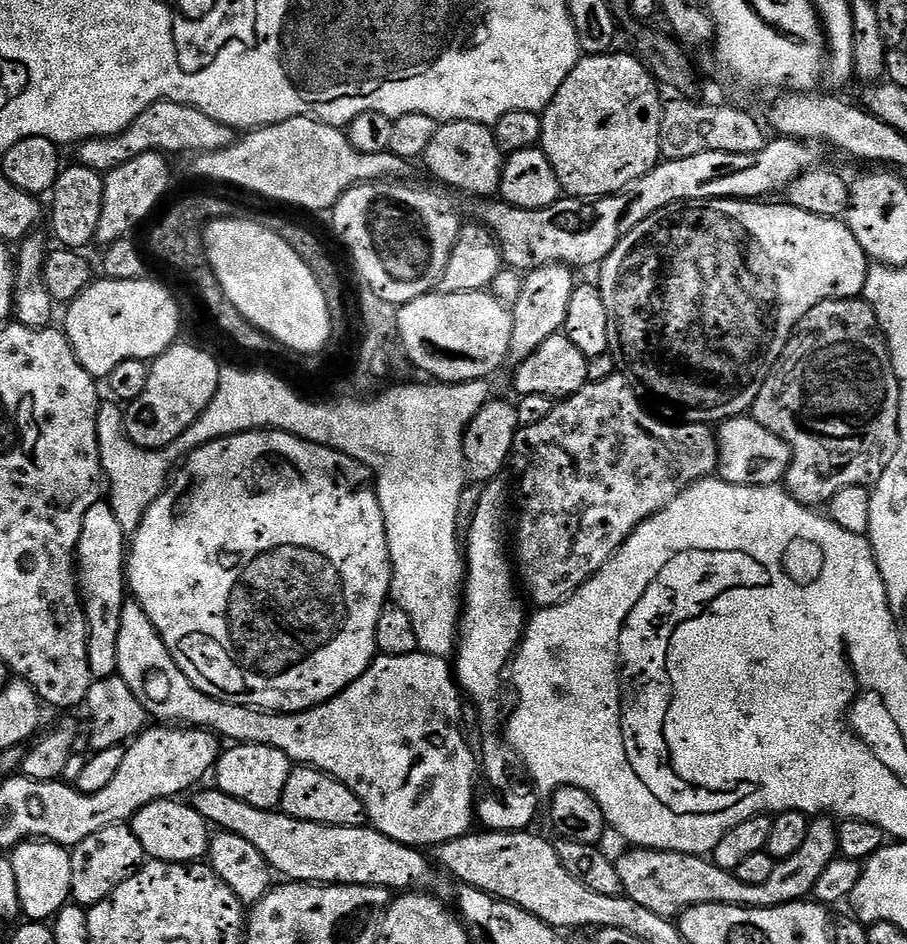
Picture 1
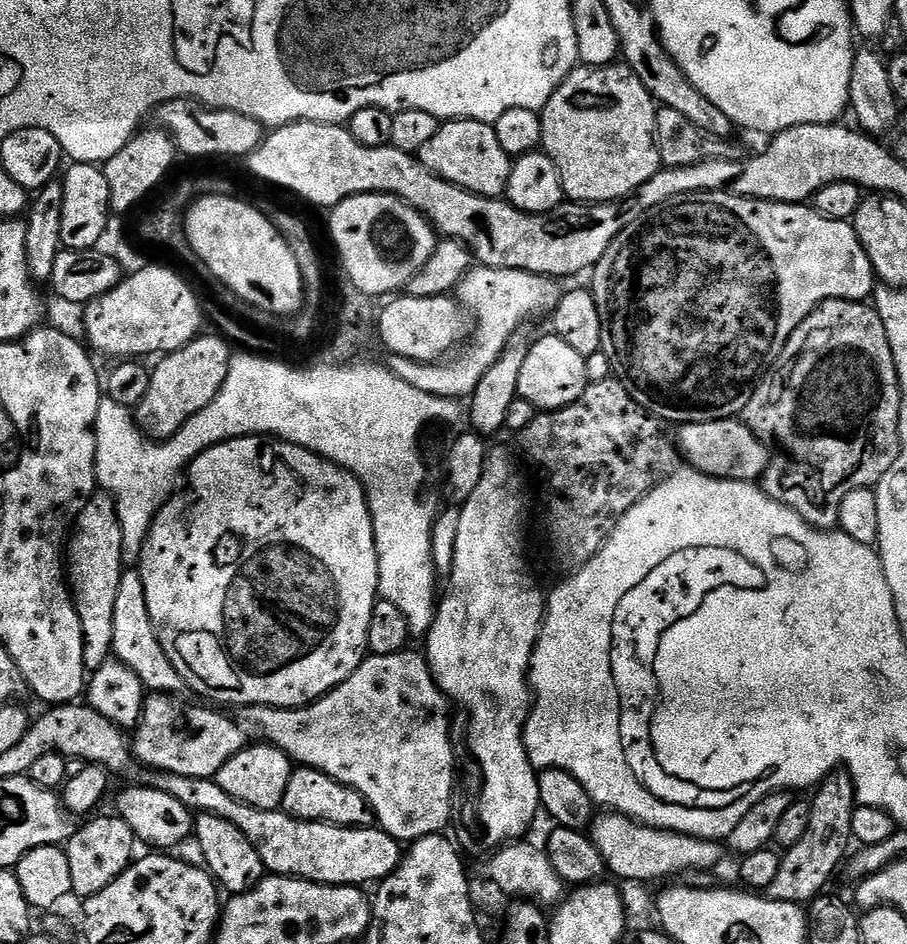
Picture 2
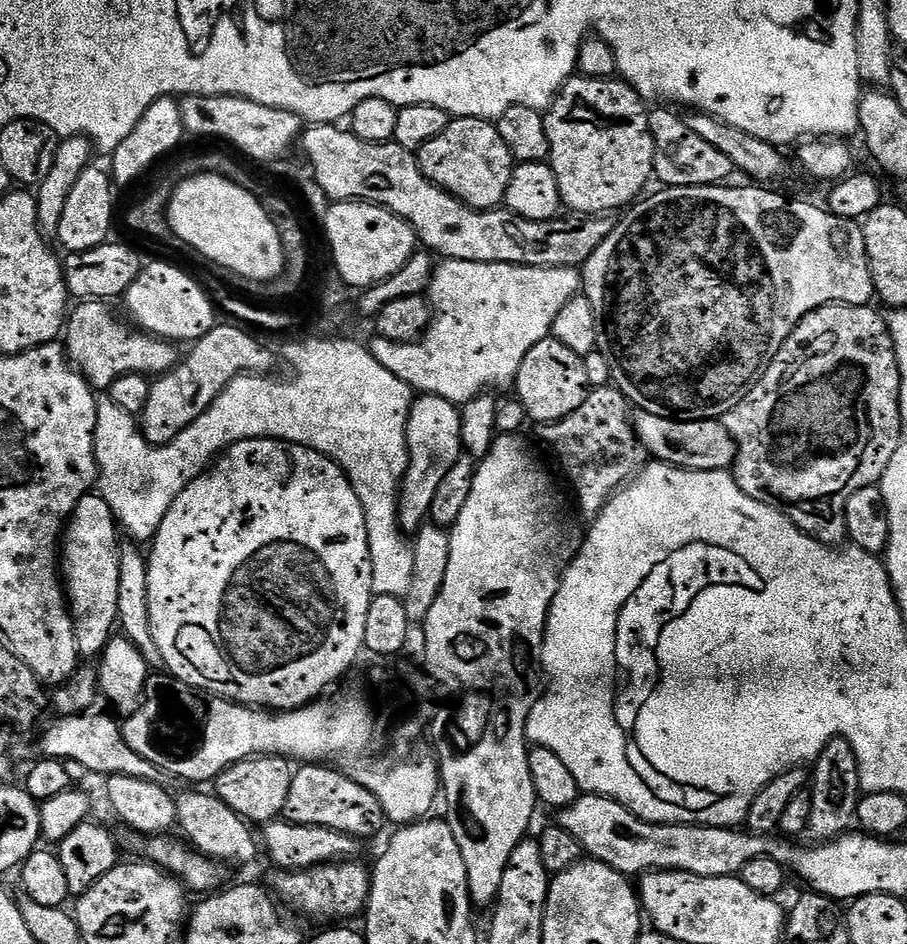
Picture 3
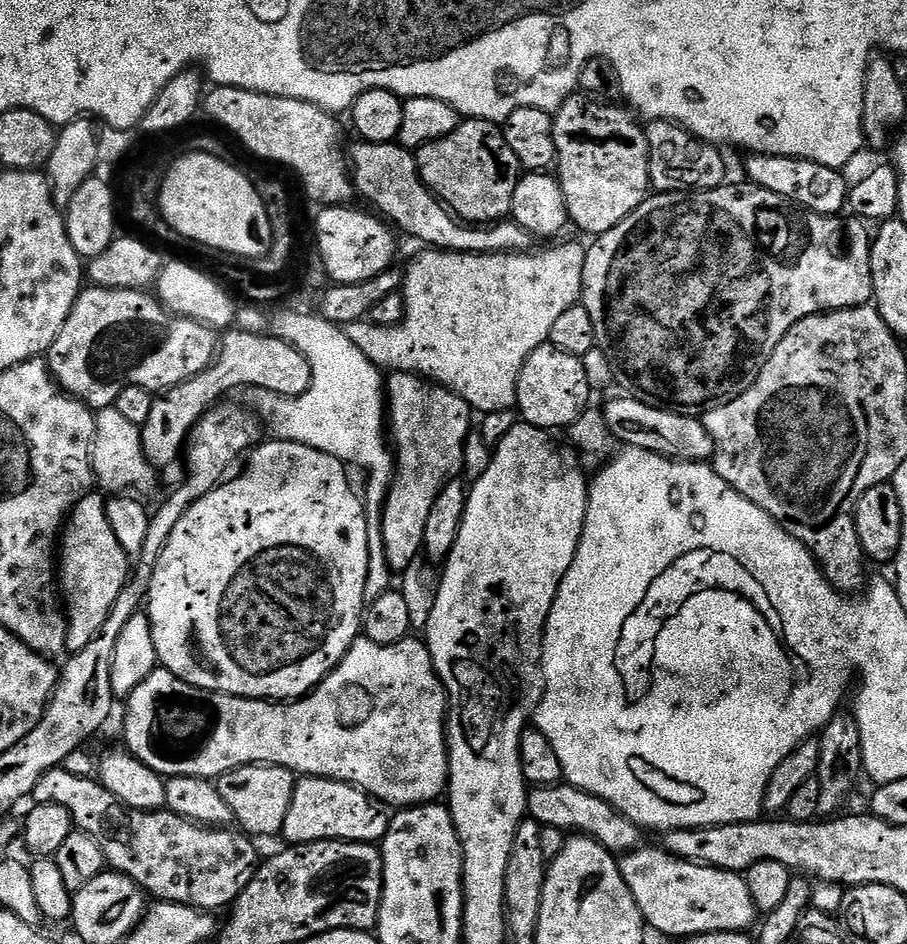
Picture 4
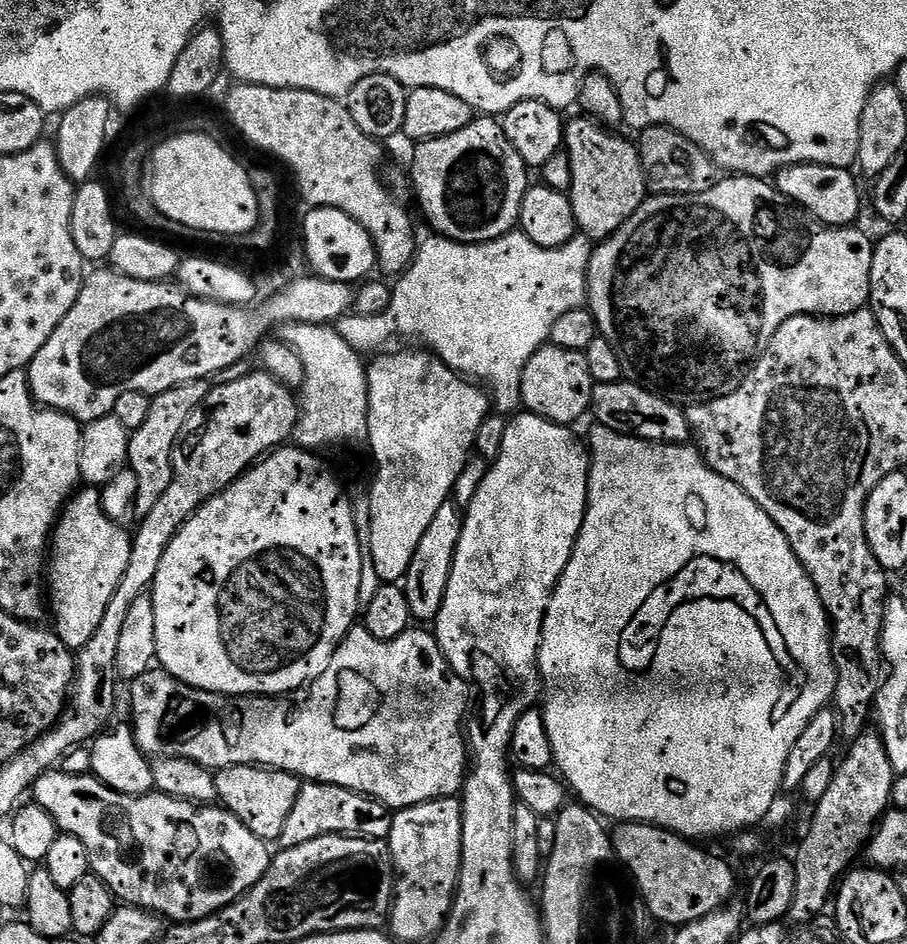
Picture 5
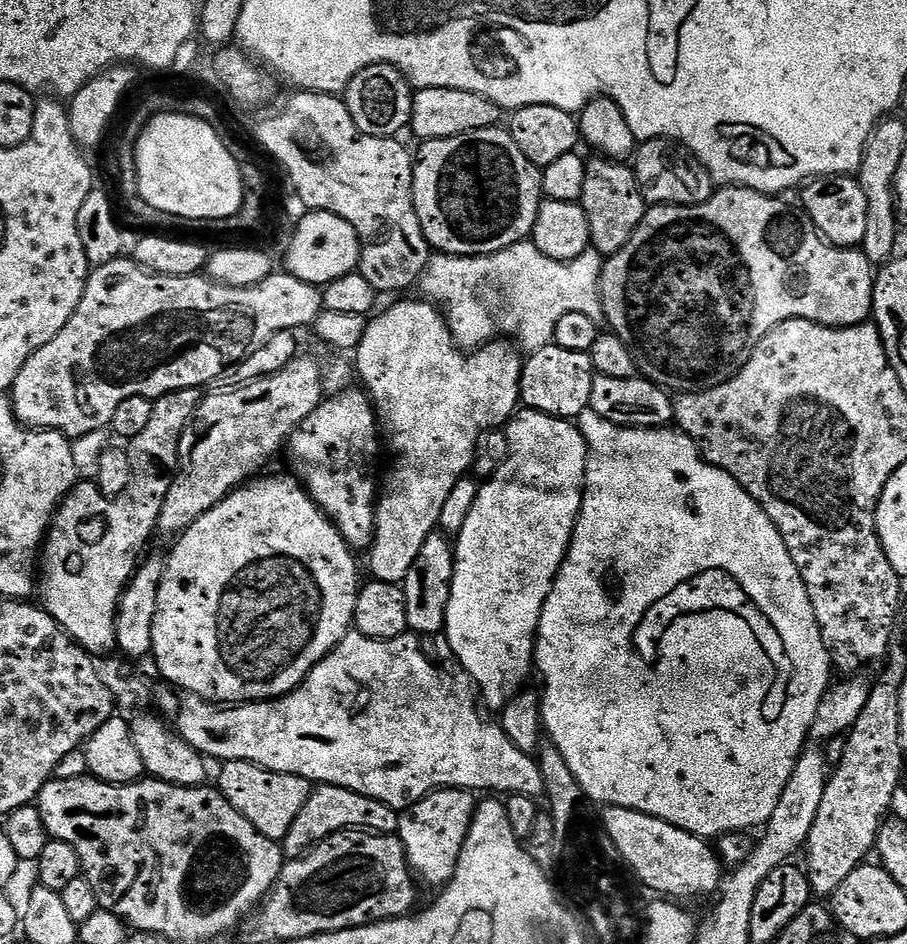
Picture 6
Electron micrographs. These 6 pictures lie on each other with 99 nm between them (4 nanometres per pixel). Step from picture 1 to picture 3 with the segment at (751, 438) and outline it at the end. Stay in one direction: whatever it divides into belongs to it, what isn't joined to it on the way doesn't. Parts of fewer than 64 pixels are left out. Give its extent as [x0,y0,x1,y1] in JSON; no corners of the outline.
[634,411,736,472]

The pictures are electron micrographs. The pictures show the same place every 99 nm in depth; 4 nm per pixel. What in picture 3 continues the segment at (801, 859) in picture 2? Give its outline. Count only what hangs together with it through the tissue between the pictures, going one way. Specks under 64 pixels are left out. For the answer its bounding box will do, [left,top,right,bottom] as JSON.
[806,739,862,845]

